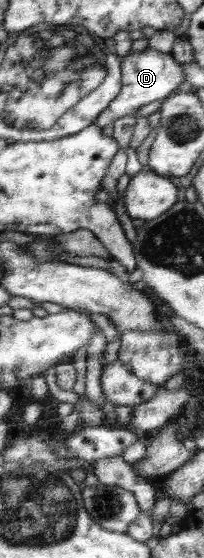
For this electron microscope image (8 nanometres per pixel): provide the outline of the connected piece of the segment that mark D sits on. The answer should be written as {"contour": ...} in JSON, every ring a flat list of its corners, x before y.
{"contour":[[146,47,142,52,130,52,122,57,122,76,124,76,124,86,121,92,93,122,94,125,104,127,126,115,134,114,145,104,170,95,186,79,186,71,182,69,181,63,177,62,172,53]]}

